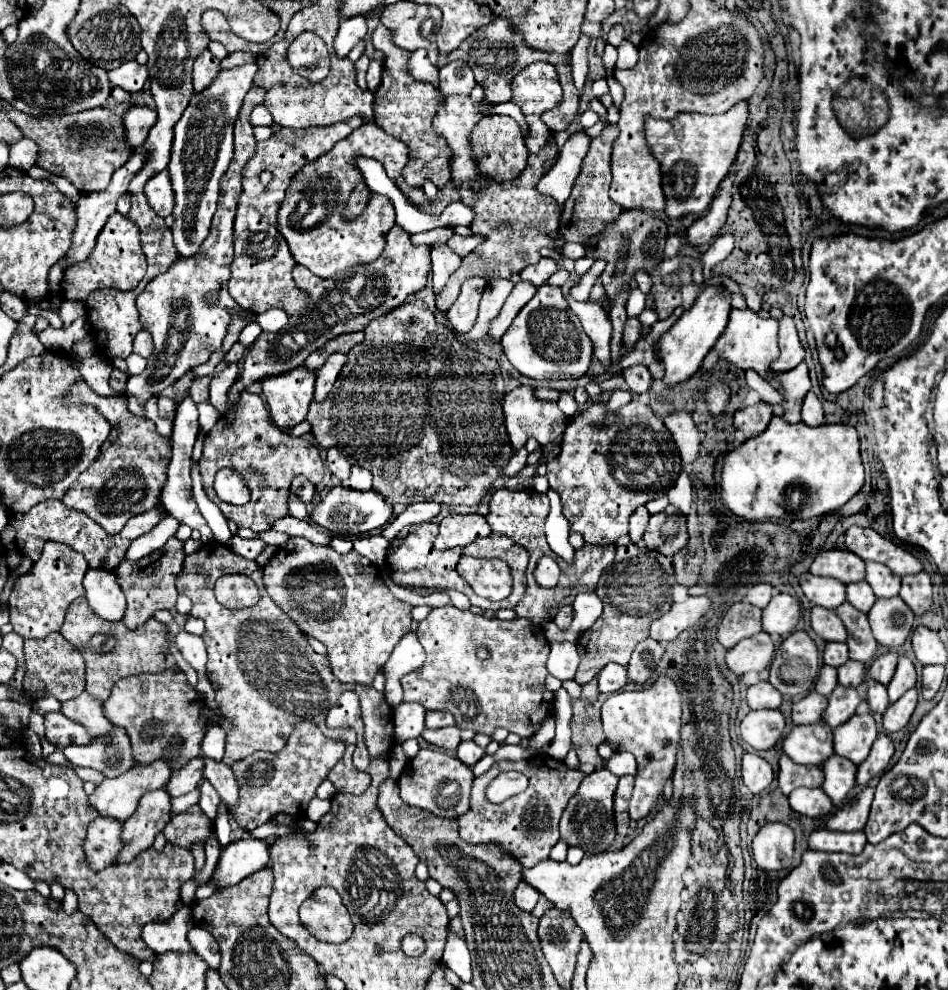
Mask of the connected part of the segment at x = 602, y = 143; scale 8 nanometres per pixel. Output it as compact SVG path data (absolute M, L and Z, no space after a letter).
M605 125L605 129L601 131L599 137L595 137L591 141L591 149L587 153L587 157L583 159L581 165L581 173L575 179L575 185L571 189L571 195L567 199L567 203L563 205L563 219L559 223L559 233L565 241L571 243L587 243L587 239L601 235L607 225L615 223L617 217L621 215L623 209L619 209L619 205L615 205L609 199L609 185L611 185L611 145L617 139L619 129L617 125Z

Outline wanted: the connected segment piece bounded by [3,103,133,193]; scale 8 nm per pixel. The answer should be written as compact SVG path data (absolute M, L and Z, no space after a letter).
M3 103L3 109L7 109L9 117L15 121L15 125L19 125L23 135L39 145L37 165L69 179L81 193L107 189L111 173L119 169L119 165L123 165L123 161L127 161L127 157L133 153L133 149L123 145L123 119L111 117L107 109L91 109L59 119L33 119L9 109L7 103Z

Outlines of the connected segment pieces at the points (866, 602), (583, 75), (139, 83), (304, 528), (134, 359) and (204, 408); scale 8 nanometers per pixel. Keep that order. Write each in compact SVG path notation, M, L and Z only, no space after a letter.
M865 581L847 585L847 601L849 601L855 609L859 609L859 611L863 611L863 613L869 613L871 607L873 607L873 603L875 603L875 599L877 599L877 597L875 597L873 589L871 589Z
M581 33L575 49L571 51L571 67L573 67L573 81L575 81L575 87L581 91L585 79L587 79L587 49L589 49L589 43L591 39Z
M127 61L123 63L119 69L109 71L109 81L111 85L117 85L121 89L125 89L127 93L135 93L141 91L145 81L147 81L147 67L139 65L137 61Z
M291 515L277 519L273 529L283 531L291 537L305 537L305 539L317 543L317 545L329 545L329 539L331 539L329 535L321 535L315 527L311 527L311 523L307 519L295 519Z
M129 355L127 359L127 371L129 371L129 375L139 375L143 369L145 369L145 365L147 365L147 359L143 359L143 357L139 357L139 355Z
M199 403L197 405L199 407L199 425L201 425L201 429L207 433L213 425L215 425L215 421L219 419L219 413L217 413L217 409L211 405L211 403Z

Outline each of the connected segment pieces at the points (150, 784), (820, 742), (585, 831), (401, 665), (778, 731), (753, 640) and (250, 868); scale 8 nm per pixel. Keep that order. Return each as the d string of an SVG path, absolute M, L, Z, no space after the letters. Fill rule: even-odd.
M175 735L171 739L171 743L165 747L165 757L149 763L149 765L135 765L131 767L129 771L125 771L123 775L115 777L115 779L103 779L103 783L89 795L89 801L91 805L105 817L113 817L113 819L119 819L119 821L125 821L129 819L135 809L137 809L137 803L139 799L143 797L143 793L147 791L153 791L153 789L161 789L167 785L167 781L171 779L173 775L173 767L171 767L171 761L175 759L175 755L181 751L183 747L183 739L179 735ZM169 755L169 757L167 757Z
M819 721L815 725L795 725L793 731L783 739L783 751L795 763L823 765L833 751L833 729Z
M607 767L587 775L581 781L577 793L569 799L569 805L563 811L561 823L559 823L561 839L569 847L581 847L585 853L603 853L613 845L613 841L617 837L615 809L613 809L613 795L617 789L617 781L619 781L619 777L613 775Z
M409 631L399 641L399 645L395 647L393 655L389 657L389 661L385 665L384 697L391 707L395 707L403 701L401 677L411 673L411 671L417 671L423 663L425 663L425 649L421 647L417 633Z
M779 709L749 711L739 725L741 737L757 751L775 747L785 733L785 715Z
M761 631L757 637L747 637L739 641L733 649L727 651L727 667L735 675L743 675L747 671L761 673L771 665L775 657L775 643L769 633Z
M239 839L229 843L219 857L219 863L213 871L213 877L201 885L195 893L197 899L207 899L223 887L237 885L247 875L255 873L259 867L269 863L267 843L261 839Z

